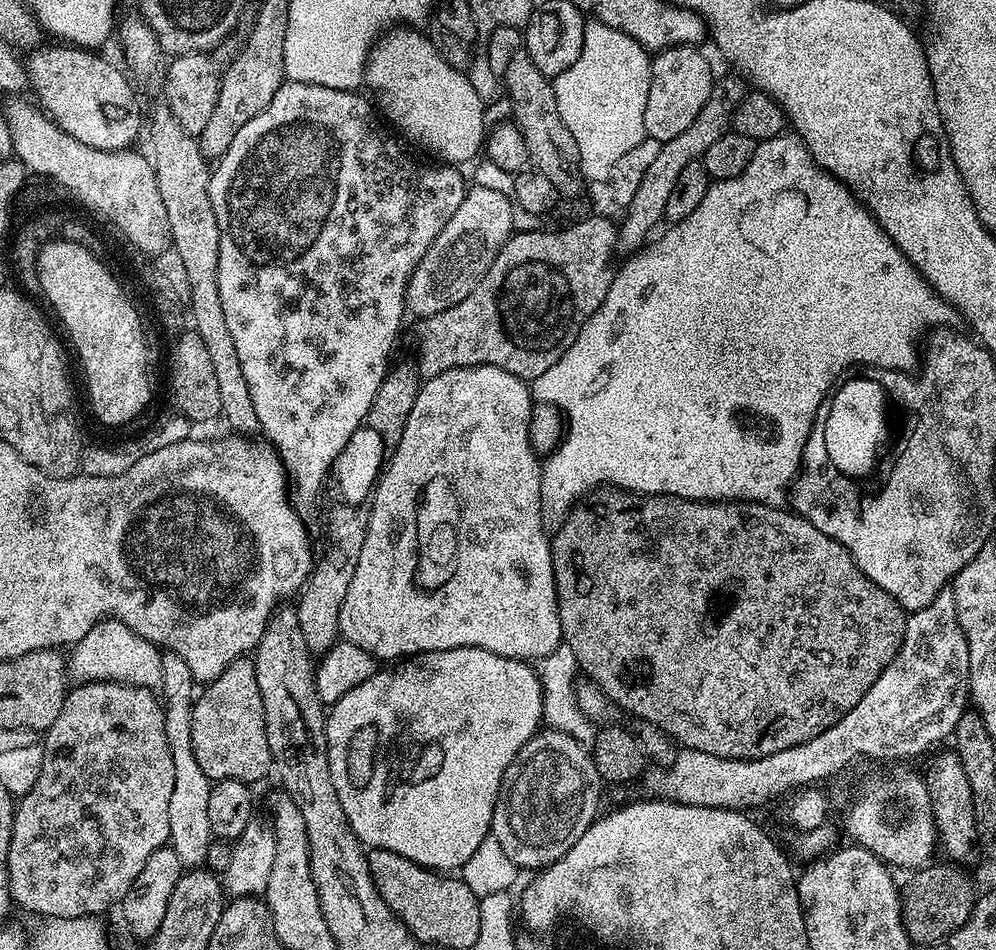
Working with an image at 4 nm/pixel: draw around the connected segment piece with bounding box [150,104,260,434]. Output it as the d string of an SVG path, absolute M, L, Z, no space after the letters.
M160 105L152 112L152 152L158 191L162 194L162 202L166 205L168 219L168 233L170 244L179 258L182 258L183 268L186 269L187 280L191 280L193 293L190 295L191 305L194 306L193 315L195 325L198 326L198 336L202 338L202 346L210 353L210 362L214 366L214 375L218 382L218 402L220 416L229 424L231 431L236 434L252 434L260 427L258 413L254 411L254 401L250 399L250 390L246 387L246 378L242 375L242 366L238 363L238 354L234 351L234 342L230 339L230 329L226 327L226 318L222 315L222 298L218 298L218 222L214 218L214 206L210 206L210 190L208 178L210 164L206 159L197 137L190 135L180 123L172 117L167 105Z

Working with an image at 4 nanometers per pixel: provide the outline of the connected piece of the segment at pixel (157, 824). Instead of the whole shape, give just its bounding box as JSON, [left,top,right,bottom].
[8,681,174,920]

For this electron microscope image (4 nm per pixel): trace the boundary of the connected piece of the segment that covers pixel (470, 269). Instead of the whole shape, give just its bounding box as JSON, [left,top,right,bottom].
[404,184,514,318]

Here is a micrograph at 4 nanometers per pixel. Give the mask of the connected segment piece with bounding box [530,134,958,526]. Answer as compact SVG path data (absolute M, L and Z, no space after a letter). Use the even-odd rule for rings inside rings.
M781 134L769 140L759 141L754 150L754 154L750 158L750 166L746 166L746 170L742 170L742 174L738 174L738 178L726 178L725 180L717 180L709 183L706 195L702 198L702 202L698 202L697 208L690 214L686 214L686 218L681 224L673 224L665 227L665 229L665 232L662 233L660 237L657 235L647 247L635 253L631 258L625 259L628 261L626 261L621 268L619 265L619 267L615 269L612 277L612 285L606 294L606 298L602 302L602 306L598 306L596 313L584 323L582 330L578 334L578 338L574 338L574 346L570 346L570 350L566 350L566 354L562 354L562 358L558 358L558 362L554 362L554 366L550 366L550 370L546 370L546 374L538 374L538 378L531 381L530 391L533 401L554 405L554 407L560 409L566 421L566 431L560 441L560 445L555 448L553 452L547 453L540 473L542 506L544 507L544 515L549 525L559 526L559 524L567 518L568 513L572 511L572 505L575 504L576 501L587 496L589 492L595 492L596 489L601 486L611 486L617 490L637 494L677 496L678 498L686 498L687 500L714 500L717 502L726 500L757 500L759 504L769 504L774 508L781 507L781 505L785 503L783 500L786 499L787 496L789 499L790 489L793 487L794 481L801 471L802 461L804 459L804 447L808 441L808 435L812 433L812 427L816 421L818 410L822 407L825 400L828 399L837 381L851 369L848 367L850 367L851 364L860 364L856 366L889 368L891 372L911 373L918 364L918 348L916 352L916 343L919 342L920 335L922 335L922 340L922 337L929 330L935 330L941 326L955 325L955 320L958 320L956 309L946 303L946 301L928 285L922 273L907 260L902 254L902 250L898 250L898 246L893 244L891 238L880 229L880 223L875 220L868 212L868 209L857 200L853 192L840 180L831 176L830 173L825 172L824 169L816 164L812 155L808 153L808 148L802 143L799 136L795 134ZM743 412L749 412L752 416L761 416L762 419L769 420L769 422L772 423L772 433L770 433L769 436L759 436L754 429L747 428L747 426L740 421L740 415L742 415Z

